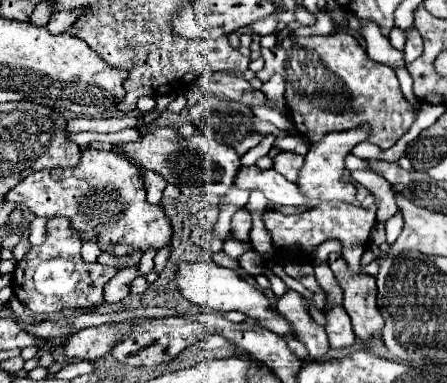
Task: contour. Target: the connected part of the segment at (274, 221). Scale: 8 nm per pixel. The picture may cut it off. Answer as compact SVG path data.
M320 203L306 211L292 211L292 213L268 211L264 215L264 225L272 237L276 253L292 253L292 255L310 259L320 243L334 239L334 241L342 243L340 255L344 257L348 267L352 271L360 273L362 271L360 259L368 247L370 231L376 225L376 205L372 203L368 209L364 209L364 207L346 205L346 203Z

